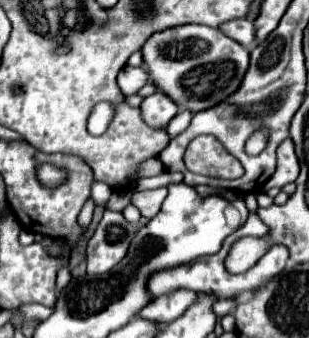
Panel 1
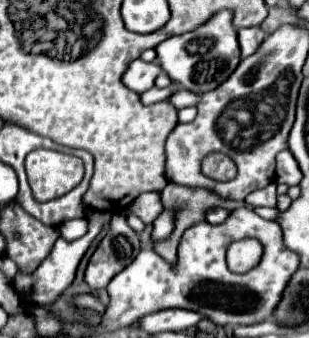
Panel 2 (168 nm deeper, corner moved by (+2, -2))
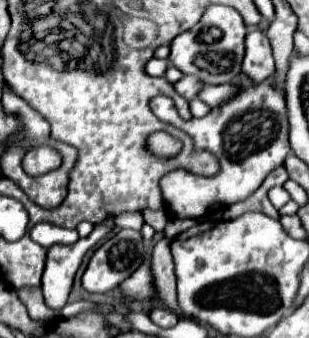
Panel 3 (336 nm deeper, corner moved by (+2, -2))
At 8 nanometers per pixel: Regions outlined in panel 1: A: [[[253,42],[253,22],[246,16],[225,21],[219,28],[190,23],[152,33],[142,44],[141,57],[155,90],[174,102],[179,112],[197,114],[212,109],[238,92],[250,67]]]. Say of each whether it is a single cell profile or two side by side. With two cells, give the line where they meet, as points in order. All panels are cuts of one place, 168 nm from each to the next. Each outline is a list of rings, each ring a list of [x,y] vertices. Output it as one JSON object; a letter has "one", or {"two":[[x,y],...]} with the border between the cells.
{"A":{"two":[[219,27],[227,36],[249,48]]}}

